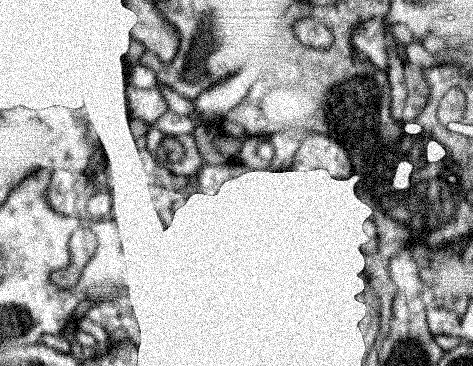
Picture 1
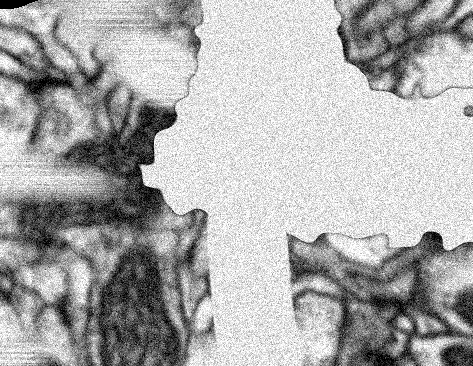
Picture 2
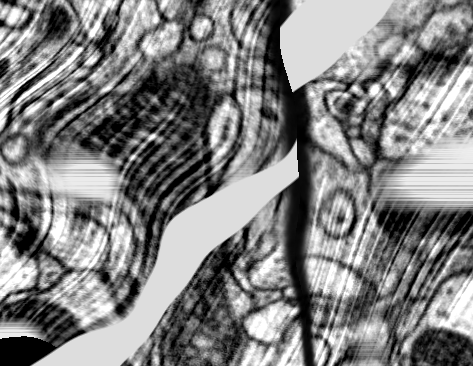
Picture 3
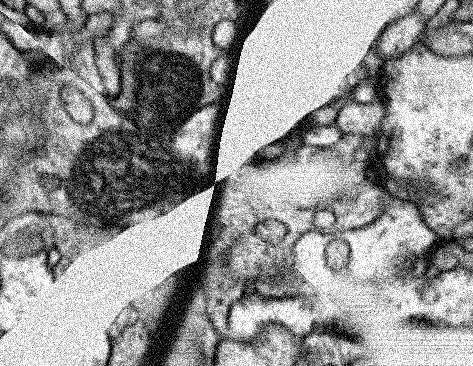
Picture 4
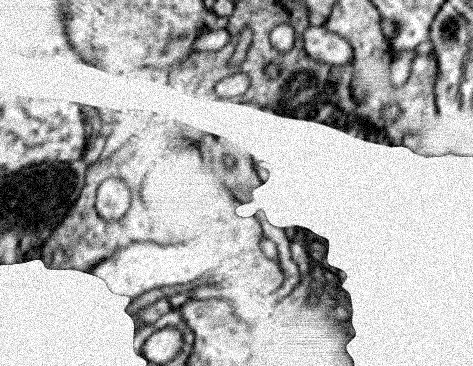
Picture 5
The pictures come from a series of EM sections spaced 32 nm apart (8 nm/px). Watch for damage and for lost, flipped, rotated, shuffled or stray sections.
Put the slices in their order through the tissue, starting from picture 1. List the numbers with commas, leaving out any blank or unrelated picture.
1, 4, 2, 5, 3

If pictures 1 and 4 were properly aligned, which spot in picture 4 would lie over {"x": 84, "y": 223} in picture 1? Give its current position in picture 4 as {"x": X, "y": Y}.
{"x": 336, "y": 235}

